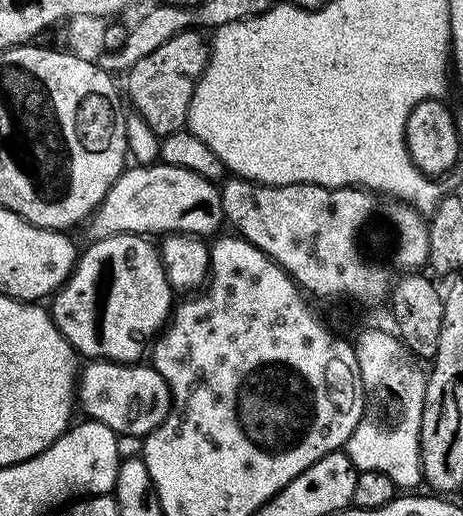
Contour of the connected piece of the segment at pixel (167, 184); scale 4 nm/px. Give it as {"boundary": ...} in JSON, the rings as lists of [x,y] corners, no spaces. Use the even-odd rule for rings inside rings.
{"boundary":[[[155,164],[150,166],[133,165],[118,176],[118,180],[100,201],[100,207],[93,212],[86,223],[88,238],[107,238],[109,234],[139,234],[141,236],[163,236],[165,234],[215,235],[216,229],[224,222],[224,209],[217,183],[198,176],[186,168]]]}

